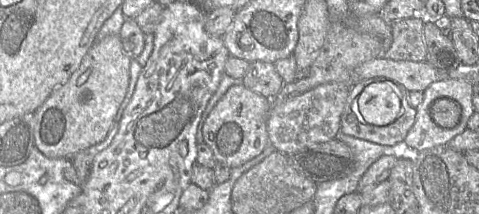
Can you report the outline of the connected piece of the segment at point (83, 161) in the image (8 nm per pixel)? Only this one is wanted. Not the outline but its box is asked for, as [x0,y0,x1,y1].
[65,116,121,187]

